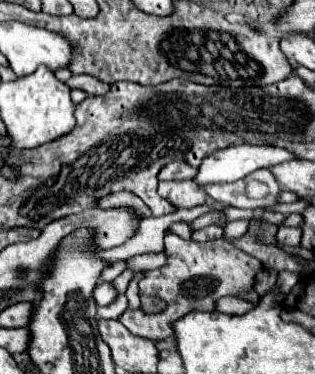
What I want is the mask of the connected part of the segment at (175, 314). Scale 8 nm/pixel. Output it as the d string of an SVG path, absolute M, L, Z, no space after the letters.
M165 235L167 265L145 273L139 283L139 293L147 297L161 299L167 307L159 313L147 315L143 309L127 309L119 321L135 335L145 339L167 339L173 335L171 323L189 311L215 311L217 299L225 295L255 291L255 277L263 271L263 263L245 251L231 245L227 239L215 239L207 243L197 243L193 239L179 239L177 235Z

